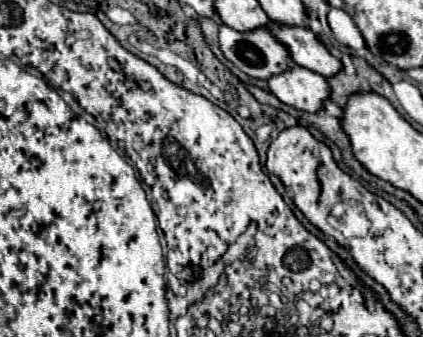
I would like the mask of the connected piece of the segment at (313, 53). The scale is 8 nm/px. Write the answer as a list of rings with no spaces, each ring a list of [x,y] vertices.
[[[272,22],[268,30],[290,50],[290,56],[298,66],[318,72],[324,78],[332,78],[342,72],[342,62],[328,52],[310,28],[288,28]]]

